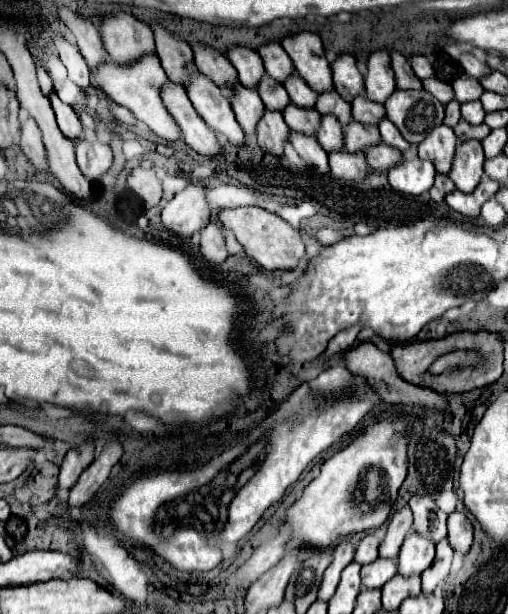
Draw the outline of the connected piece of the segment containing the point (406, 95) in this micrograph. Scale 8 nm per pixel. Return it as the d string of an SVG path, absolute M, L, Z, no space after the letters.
M394 90L384 106L386 116L396 124L404 140L412 144L422 142L444 120L444 104L426 90Z

